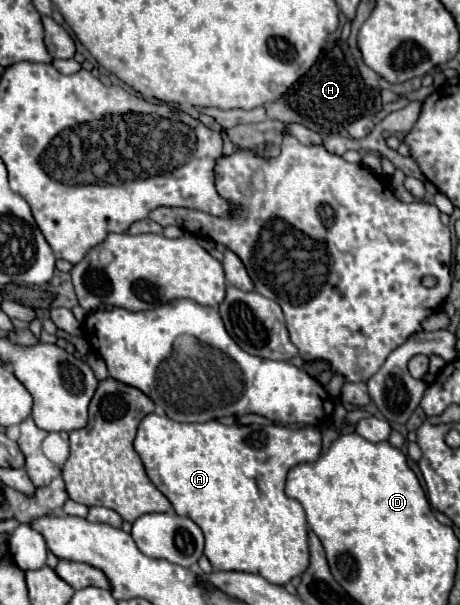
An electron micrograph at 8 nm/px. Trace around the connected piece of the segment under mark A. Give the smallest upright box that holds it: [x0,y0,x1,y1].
[134,414,322,584]

